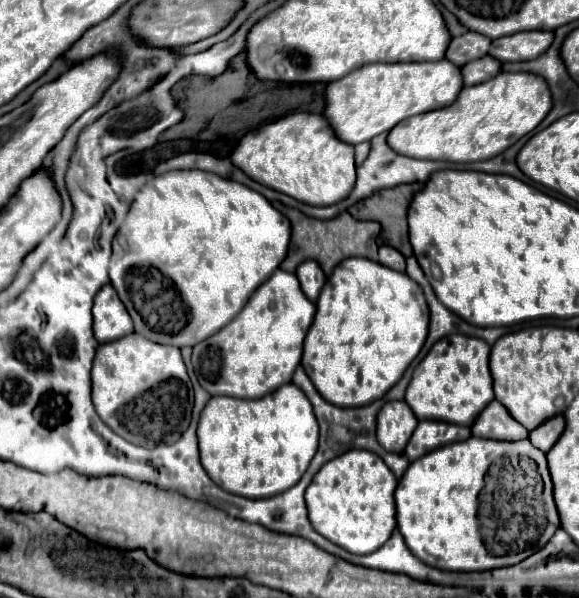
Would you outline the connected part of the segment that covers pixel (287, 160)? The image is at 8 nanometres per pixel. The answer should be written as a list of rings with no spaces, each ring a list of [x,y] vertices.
[[[309,112],[283,116],[271,124],[265,124],[257,130],[245,134],[239,140],[237,148],[233,150],[231,160],[247,176],[251,176],[253,180],[259,180],[263,186],[269,186],[273,190],[289,194],[305,204],[311,204],[311,206],[331,206],[331,204],[345,200],[355,186],[355,174],[357,174],[355,146],[339,140],[335,136],[335,130],[331,128],[329,120],[323,114],[309,114]]]

